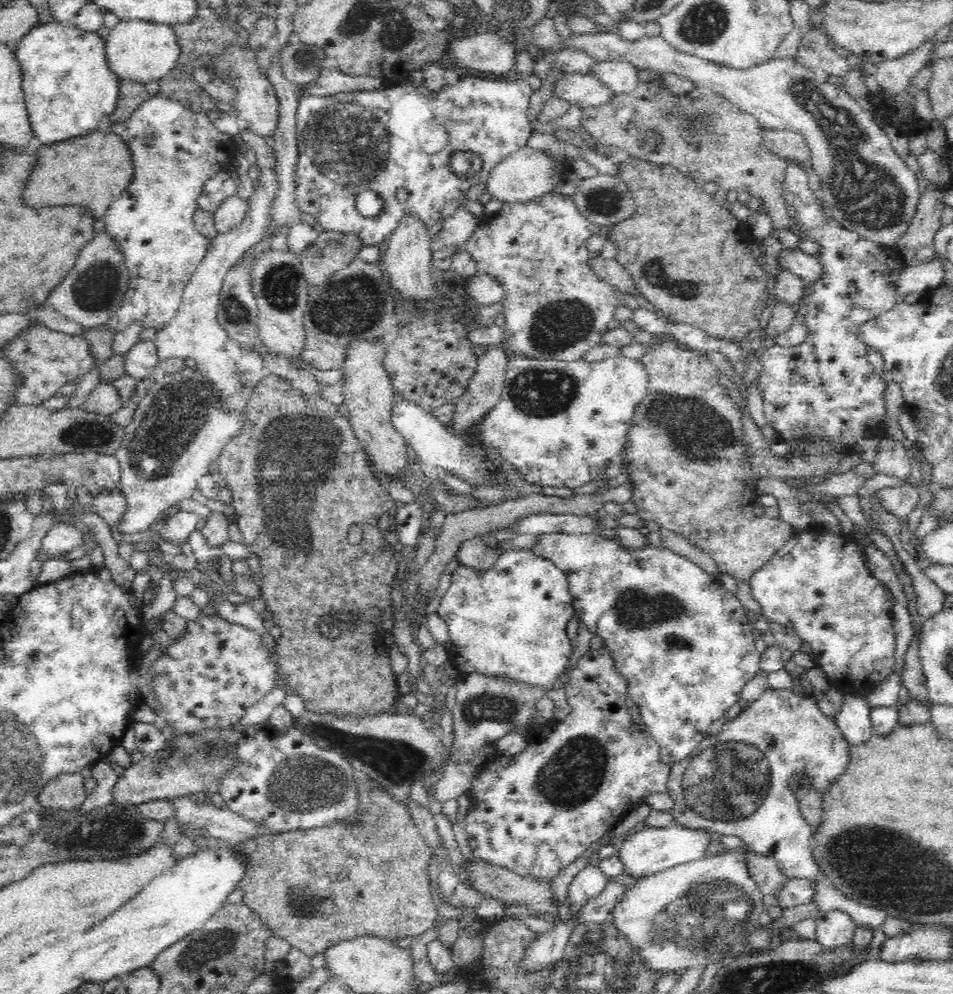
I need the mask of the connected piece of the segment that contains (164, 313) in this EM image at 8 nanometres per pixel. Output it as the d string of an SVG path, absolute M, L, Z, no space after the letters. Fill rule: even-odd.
M160 94L148 99L134 110L128 120L120 124L106 123L100 128L114 131L128 141L136 167L132 184L116 202L109 205L108 212L104 215L104 230L116 237L130 269L130 288L126 292L123 308L106 322L107 328L116 330L117 333L132 322L142 322L145 328L153 328L158 332L177 316L183 300L183 290L211 243L194 223L194 212L199 208L198 196L204 192L204 186L210 178L214 178L220 170L227 169L229 164L235 163L236 156L241 154L235 138L226 132L220 132L206 111L192 111L184 104Z

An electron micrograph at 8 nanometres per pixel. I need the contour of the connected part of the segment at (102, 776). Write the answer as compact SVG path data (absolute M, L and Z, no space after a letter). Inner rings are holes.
M106 758L100 759L91 765L91 774L96 780L96 786L94 786L92 794L88 794L87 799L77 811L84 814L111 804L112 800L115 800L115 789L118 780L121 778L121 775L114 772L110 767L110 762Z

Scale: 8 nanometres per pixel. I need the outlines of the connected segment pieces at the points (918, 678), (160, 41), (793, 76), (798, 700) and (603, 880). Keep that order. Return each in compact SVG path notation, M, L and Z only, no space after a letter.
M914 633L905 654L905 664L901 672L901 681L911 694L913 700L917 700L921 702L923 706L927 706L931 709L935 702L930 699L930 693L928 693L928 687L926 686L926 677L917 655L918 641L919 635L918 633Z
M121 20L106 38L106 57L110 69L121 80L127 79L143 85L166 76L178 64L181 52L178 35L172 27L145 20Z
M546 18L546 20L542 20L538 26L534 26L532 30L522 30L522 32L517 33L516 31L507 33L507 37L513 39L513 34L517 40L522 40L522 42L527 42L529 48L534 50L537 48L544 48L550 51L558 50L558 48L564 49L568 47L576 47L578 49L586 49L586 53L590 52L594 57L598 57L600 61L611 61L611 60L622 60L628 61L630 63L634 63L634 65L638 66L640 69L648 69L651 71L657 71L659 74L667 73L668 74L678 74L683 80L689 80L692 82L696 88L710 88L713 90L714 93L722 95L727 98L728 101L731 101L739 110L748 112L753 114L757 119L758 122L761 124L762 128L764 129L774 129L774 130L791 130L796 131L798 133L802 133L804 137L806 137L806 141L808 141L808 145L810 145L810 149L812 149L812 156L811 156L811 164L813 166L814 172L821 178L821 186L820 186L820 194L818 194L818 202L821 203L825 208L829 208L832 212L832 218L835 220L840 226L844 227L845 229L854 231L858 233L862 238L871 240L872 242L878 243L879 245L896 245L897 240L907 231L907 228L910 226L912 222L913 216L916 214L917 206L919 205L919 198L920 192L918 191L918 180L916 179L916 174L911 171L908 165L900 159L900 156L896 154L896 151L892 148L890 144L890 139L886 135L886 131L884 128L878 124L877 120L874 120L874 115L868 110L865 110L859 103L852 97L852 95L848 94L846 90L834 85L834 83L830 83L828 80L823 79L819 76L816 72L812 69L805 67L802 65L802 61L795 56L783 56L783 57L772 57L770 60L767 60L765 63L759 64L756 67L748 68L747 70L738 70L730 67L725 67L719 65L718 63L700 58L696 55L686 54L680 52L680 50L676 49L676 47L672 46L672 44L666 42L660 36L644 36L637 41L628 41L620 38L617 33L600 33L600 34L586 34L582 33L579 35L571 34L571 36L565 38L558 34L556 31L556 27L554 27L554 21L550 18Z
M769 686L761 697L724 724L716 736L704 737L699 752L671 765L667 793L672 797L674 806L670 812L677 825L718 833L720 836L738 836L750 852L778 860L786 877L816 881L816 894L812 901L820 905L821 912L842 910L853 918L857 926L868 924L876 930L884 925L889 913L848 898L830 883L826 875L822 875L813 856L813 827L805 820L805 814L800 810L800 800L795 790L790 788L791 779L806 775L811 778L814 791L820 794L820 798L824 797L835 782L846 775L850 766L850 744L836 724L836 717L826 716L812 695L802 697L794 691Z
M586 866L572 879L566 898L574 905L583 905L600 894L608 886L610 879L600 867Z

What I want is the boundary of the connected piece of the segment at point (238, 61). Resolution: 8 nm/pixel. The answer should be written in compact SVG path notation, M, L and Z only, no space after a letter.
M230 44L226 46L226 54L220 56L220 60L214 64L218 71L230 73L230 86L236 90L236 97L231 106L240 118L242 126L248 128L258 136L273 136L280 124L280 100L276 96L276 89L269 79L260 71L256 63L256 52L248 46Z

